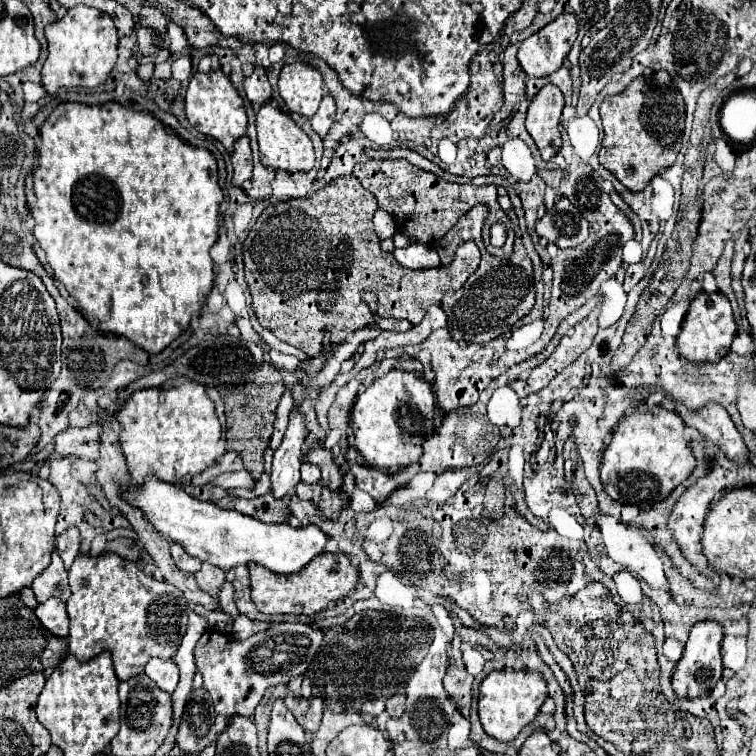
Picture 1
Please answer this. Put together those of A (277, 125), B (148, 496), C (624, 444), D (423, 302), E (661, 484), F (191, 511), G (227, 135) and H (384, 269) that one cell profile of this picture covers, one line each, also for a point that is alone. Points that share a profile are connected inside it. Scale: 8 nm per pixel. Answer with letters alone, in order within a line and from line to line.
A
B F
C E
D H
G

